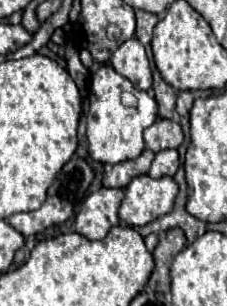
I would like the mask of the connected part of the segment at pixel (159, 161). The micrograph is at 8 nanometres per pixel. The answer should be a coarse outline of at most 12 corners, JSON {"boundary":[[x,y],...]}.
{"boundary":[[160,150],[150,176],[174,176],[180,166],[176,150]]}

